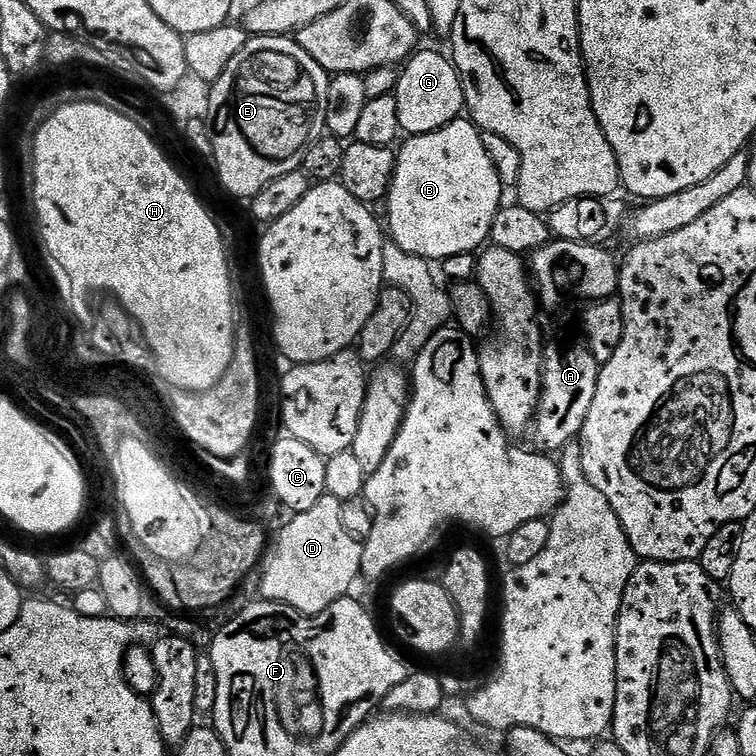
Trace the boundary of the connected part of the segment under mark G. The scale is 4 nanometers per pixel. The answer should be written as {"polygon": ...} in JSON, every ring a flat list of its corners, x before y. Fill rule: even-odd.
{"polygon":[[417,51,399,69,400,77,394,93,398,102,398,122,401,133,408,136,430,134,442,130,450,122,461,119,464,107,464,87,456,66,440,52]]}

